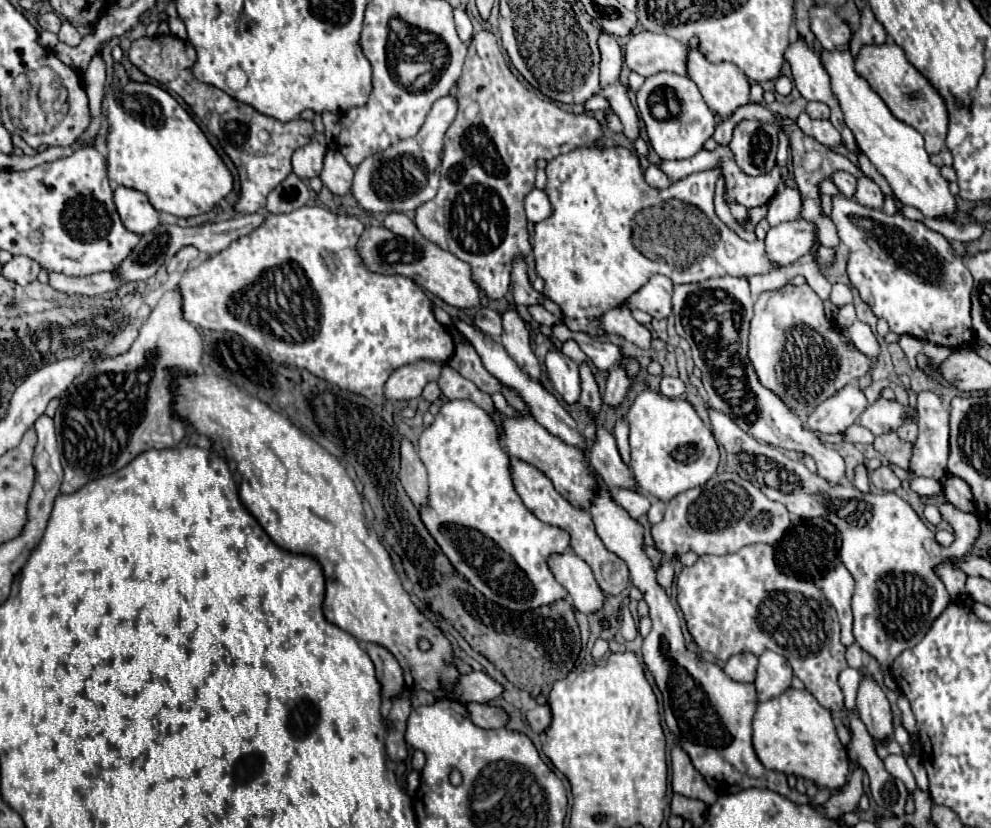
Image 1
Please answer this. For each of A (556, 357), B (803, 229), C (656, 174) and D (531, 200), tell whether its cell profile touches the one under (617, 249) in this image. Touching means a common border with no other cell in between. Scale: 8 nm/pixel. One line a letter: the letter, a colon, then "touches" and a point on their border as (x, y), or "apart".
A: apart
B: touches (766, 255)
C: touches (653, 186)
D: touches (550, 206)

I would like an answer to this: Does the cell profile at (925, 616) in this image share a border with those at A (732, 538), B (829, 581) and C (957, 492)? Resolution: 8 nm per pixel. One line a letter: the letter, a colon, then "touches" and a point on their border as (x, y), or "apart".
A: touches (761, 491)
B: touches (851, 598)
C: touches (956, 506)

